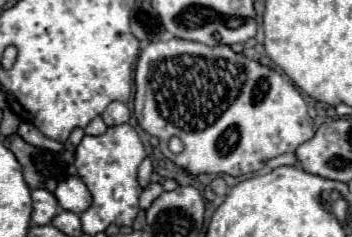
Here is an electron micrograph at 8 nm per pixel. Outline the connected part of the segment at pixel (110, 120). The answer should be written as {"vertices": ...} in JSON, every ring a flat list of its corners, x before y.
{"vertices":[[111,102,107,106,107,110,103,112,103,120,107,126,117,126,117,124,125,124,129,120,129,108,123,102]]}

